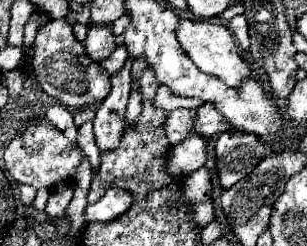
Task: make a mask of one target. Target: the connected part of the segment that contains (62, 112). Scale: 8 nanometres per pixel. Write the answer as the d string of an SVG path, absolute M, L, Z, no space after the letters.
M59 104L49 106L49 108L47 108L47 120L49 120L57 130L61 130L71 142L77 140L77 128L75 128L75 124L73 124L73 114L71 114L65 106L59 106Z

